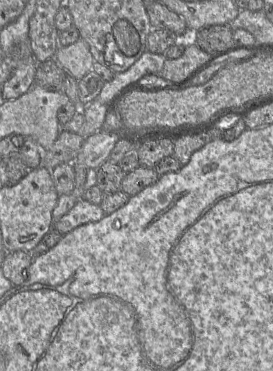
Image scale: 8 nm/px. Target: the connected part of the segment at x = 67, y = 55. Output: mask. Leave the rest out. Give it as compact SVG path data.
M79 38L73 44L59 47L55 54L55 61L79 81L92 70L94 58L85 40Z

